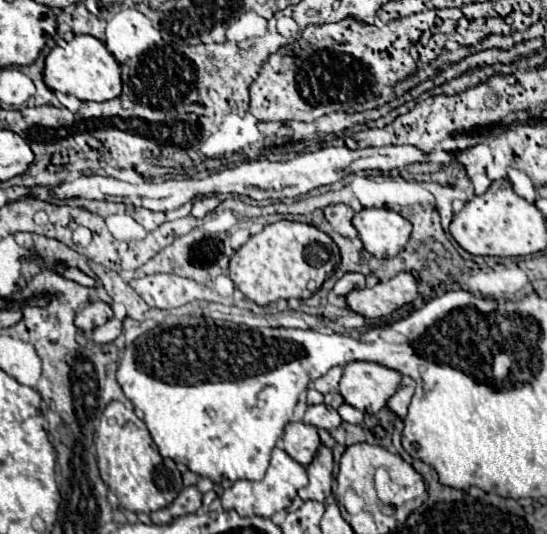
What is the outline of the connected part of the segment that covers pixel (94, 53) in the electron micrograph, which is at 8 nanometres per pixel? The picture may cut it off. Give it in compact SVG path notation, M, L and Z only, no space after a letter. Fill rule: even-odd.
M78 35L74 37L68 47L56 47L46 57L44 69L44 83L66 95L74 95L82 101L108 101L122 93L122 79L120 79L120 65L106 49L106 45L92 37L92 35Z

